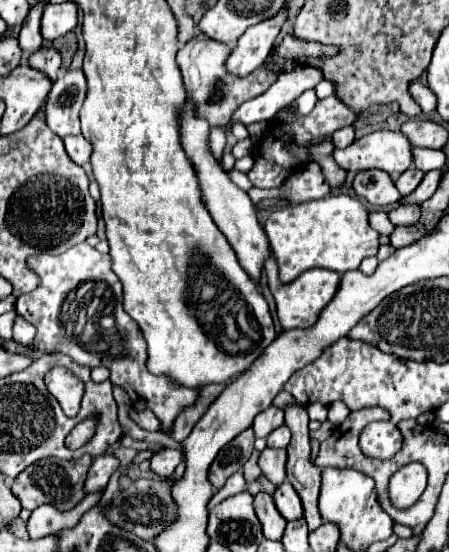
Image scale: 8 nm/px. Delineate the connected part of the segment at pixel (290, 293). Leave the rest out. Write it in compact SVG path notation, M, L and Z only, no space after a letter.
M274 259L266 261L266 275L270 277L268 285L270 291L274 295L276 301L276 309L278 309L278 321L284 329L294 329L294 327L310 327L316 323L320 311L330 303L330 299L334 297L338 283L340 283L340 275L336 271L330 269L310 269L304 271L302 277L298 277L294 283L282 285L276 277L278 277L278 267Z

